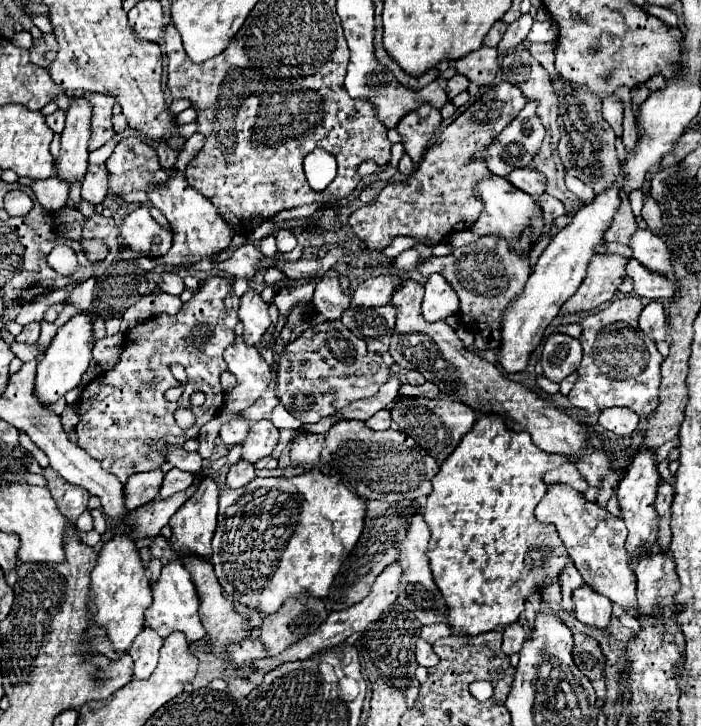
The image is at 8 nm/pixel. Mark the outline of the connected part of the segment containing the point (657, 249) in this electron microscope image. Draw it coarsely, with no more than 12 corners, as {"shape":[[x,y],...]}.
{"shape":[[649,229],[631,235],[629,247],[649,271],[675,281],[667,245]]}

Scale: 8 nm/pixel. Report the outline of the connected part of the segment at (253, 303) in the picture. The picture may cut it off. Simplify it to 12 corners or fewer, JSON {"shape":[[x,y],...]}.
{"shape":[[255,289],[241,297],[243,341],[255,345],[269,329],[267,303]]}

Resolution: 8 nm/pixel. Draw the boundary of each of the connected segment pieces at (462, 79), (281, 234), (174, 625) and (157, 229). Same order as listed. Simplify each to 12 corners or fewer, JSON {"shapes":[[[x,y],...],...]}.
{"shapes":[[[453,75],[447,81],[447,95],[453,99],[469,87],[465,75]],[[285,227],[277,231],[277,249],[293,251],[297,237]],[[179,559],[151,583],[145,621],[161,637],[205,637],[189,571]],[[137,207],[121,223],[123,245],[159,257],[173,235]]]}

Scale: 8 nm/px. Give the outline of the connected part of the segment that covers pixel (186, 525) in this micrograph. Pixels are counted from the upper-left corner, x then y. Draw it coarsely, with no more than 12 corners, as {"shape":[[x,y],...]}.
{"shape":[[203,475],[169,519],[171,547],[211,557],[217,483]]}

